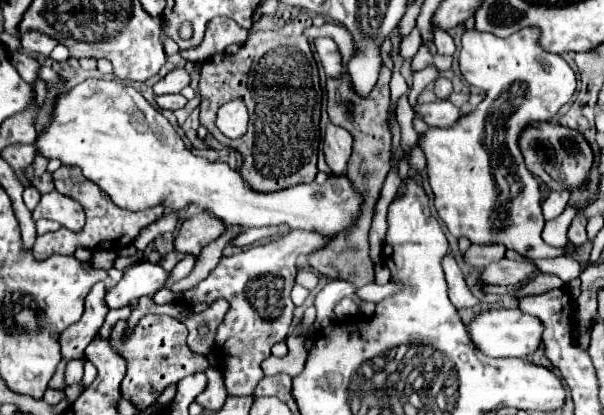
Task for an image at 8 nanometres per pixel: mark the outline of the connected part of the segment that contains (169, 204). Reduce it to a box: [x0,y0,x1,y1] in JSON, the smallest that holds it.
[36,78,360,236]

